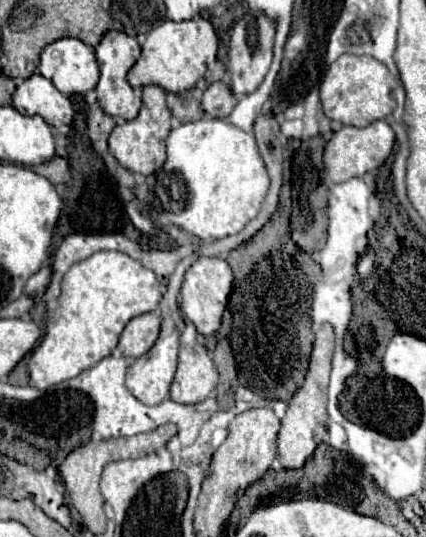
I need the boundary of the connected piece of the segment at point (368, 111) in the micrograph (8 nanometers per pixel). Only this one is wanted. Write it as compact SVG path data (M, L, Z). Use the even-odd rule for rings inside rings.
M342 54L336 62L330 64L320 84L320 100L324 106L324 114L330 120L338 120L342 124L364 128L392 114L392 110L396 108L396 100L392 96L396 82L398 80L390 74L390 70L376 58Z

